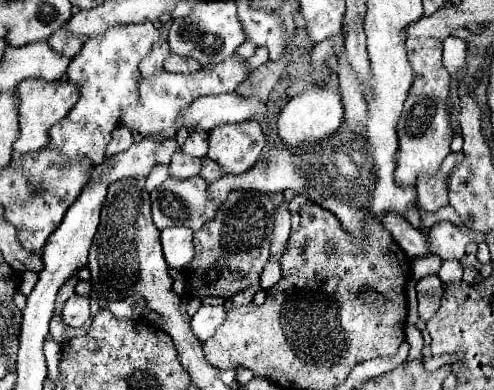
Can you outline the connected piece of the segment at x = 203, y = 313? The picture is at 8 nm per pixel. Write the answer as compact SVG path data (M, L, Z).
M200 306L198 312L192 316L192 332L200 342L206 342L218 326L226 320L224 306Z

